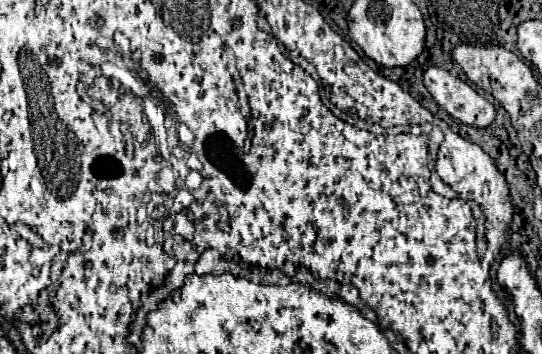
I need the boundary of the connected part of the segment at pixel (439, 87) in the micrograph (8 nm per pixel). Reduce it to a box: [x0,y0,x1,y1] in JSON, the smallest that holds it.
[423,68,495,128]

